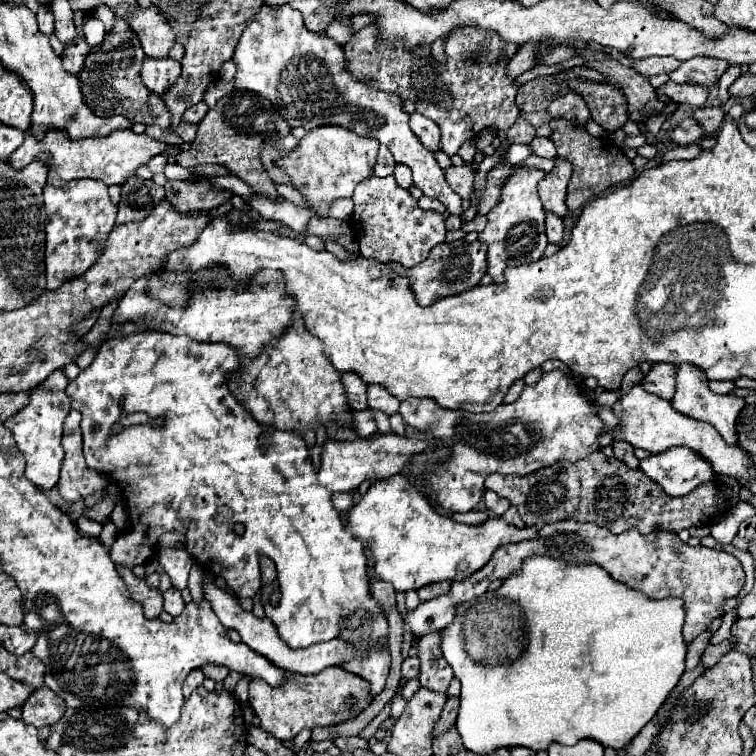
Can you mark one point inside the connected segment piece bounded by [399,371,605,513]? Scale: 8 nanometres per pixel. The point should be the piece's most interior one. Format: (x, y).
(564, 425)

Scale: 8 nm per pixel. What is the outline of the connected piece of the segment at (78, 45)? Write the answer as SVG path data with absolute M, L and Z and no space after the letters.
M75 39L73 47L65 47L65 55L63 55L63 65L67 67L69 73L73 75L79 75L79 71L83 69L85 65L85 59L89 55L91 47L85 43L85 39Z

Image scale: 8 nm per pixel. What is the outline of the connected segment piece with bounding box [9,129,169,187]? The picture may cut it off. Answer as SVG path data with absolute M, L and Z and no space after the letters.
M131 129L115 131L105 139L81 139L81 141L71 141L63 131L49 131L45 141L37 141L31 131L25 131L25 143L9 157L9 161L15 169L23 169L31 161L35 161L41 151L49 151L53 165L49 165L47 185L63 187L73 179L97 179L103 181L107 187L111 187L111 185L123 185L137 173L139 167L147 165L155 155L161 155L167 149L169 149L167 143L155 141L145 133L137 135Z

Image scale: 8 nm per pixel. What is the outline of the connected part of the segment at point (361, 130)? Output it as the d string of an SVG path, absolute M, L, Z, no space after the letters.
M263 5L257 17L249 21L233 61L237 63L235 87L267 97L291 127L313 131L323 125L339 125L361 137L377 139L393 153L397 163L411 167L413 183L427 197L439 199L451 215L463 213L461 197L451 191L433 153L425 149L411 131L409 113L405 113L403 101L395 93L373 89L369 83L353 77L347 71L343 47L323 33L311 33L299 11L293 11L291 7L273 11Z

